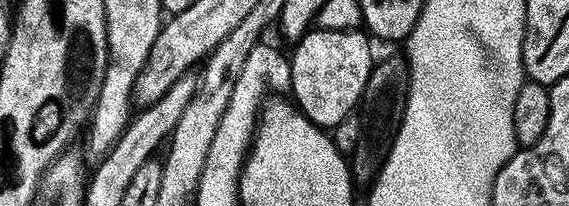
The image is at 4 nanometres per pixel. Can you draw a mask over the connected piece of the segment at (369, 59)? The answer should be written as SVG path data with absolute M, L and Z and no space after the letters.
M313 27L299 43L292 46L292 100L307 120L329 131L332 130L332 125L339 124L352 109L354 112L358 108L369 73L375 64L373 49L368 40L370 38L364 32L355 29L327 31Z

